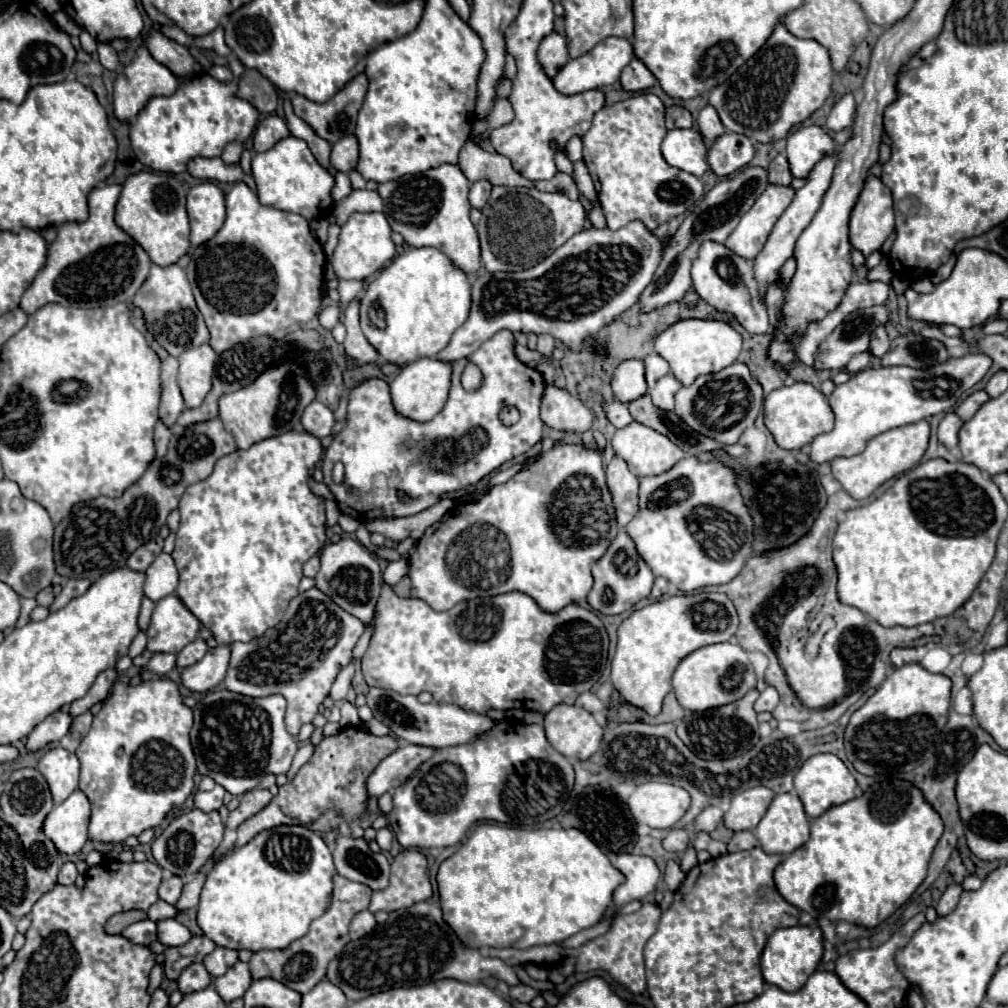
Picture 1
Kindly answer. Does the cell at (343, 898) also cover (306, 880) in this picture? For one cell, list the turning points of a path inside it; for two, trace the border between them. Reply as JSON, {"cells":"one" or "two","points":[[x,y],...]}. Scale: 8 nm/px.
{"cells":"two","points":[[267,950],[285,949],[290,943],[308,934],[312,921],[321,917],[330,906],[333,895],[333,878],[337,874]]}

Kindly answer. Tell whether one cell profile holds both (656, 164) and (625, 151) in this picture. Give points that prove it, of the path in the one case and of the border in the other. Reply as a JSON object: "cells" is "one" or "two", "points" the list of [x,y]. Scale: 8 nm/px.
{"cells":"one","points":[[650,165]]}

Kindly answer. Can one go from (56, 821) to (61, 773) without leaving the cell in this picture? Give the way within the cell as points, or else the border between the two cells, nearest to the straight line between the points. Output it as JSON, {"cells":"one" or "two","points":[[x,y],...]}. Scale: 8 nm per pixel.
{"cells":"two","points":[[55,804],[59,805],[60,803],[62,803],[62,801],[65,801],[76,789],[79,788]]}

